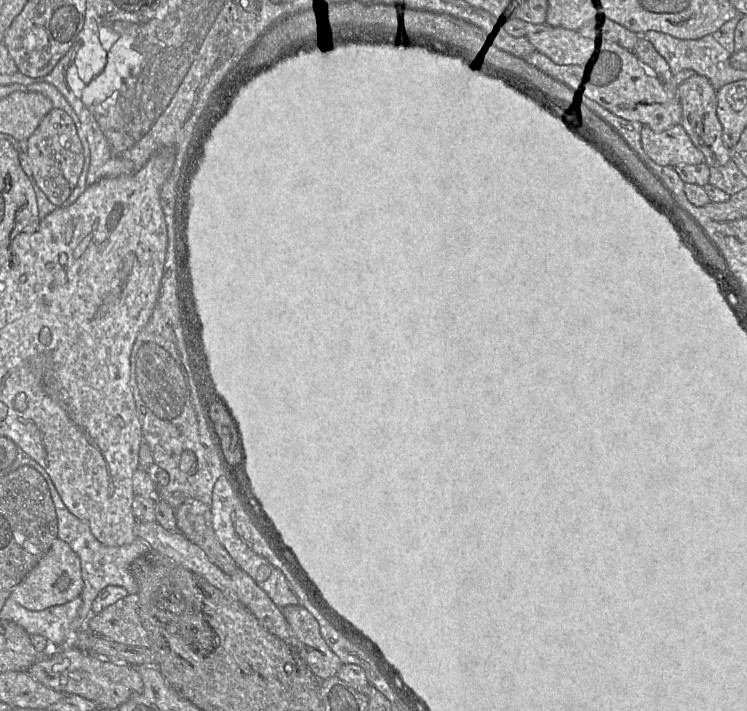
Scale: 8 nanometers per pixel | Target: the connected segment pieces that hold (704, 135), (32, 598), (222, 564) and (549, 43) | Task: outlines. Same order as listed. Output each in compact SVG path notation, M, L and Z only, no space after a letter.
M696 74L678 86L677 97L682 106L681 125L694 145L704 154L704 162L710 168L725 165L731 159L730 148L723 141L723 126L717 116L717 91L710 81Z
M56 538L47 553L13 589L9 597L27 610L42 611L79 597L83 585L79 557L67 543Z
M186 500L174 510L176 528L199 546L208 559L227 575L241 570L214 534L210 506L198 500Z
M548 26L527 37L538 52L559 65L581 65L595 54L598 47L579 30L561 26Z

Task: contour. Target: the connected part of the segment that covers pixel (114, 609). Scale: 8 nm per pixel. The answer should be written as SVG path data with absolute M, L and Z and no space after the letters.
M128 594L100 613L91 614L86 627L113 642L149 648L148 634L138 615L138 601L137 594Z

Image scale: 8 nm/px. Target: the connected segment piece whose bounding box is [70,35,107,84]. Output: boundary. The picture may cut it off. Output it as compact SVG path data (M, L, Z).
M98 35L91 38L85 45L70 49L74 49L74 63L78 76L84 83L88 84L104 69L107 51L101 46Z

